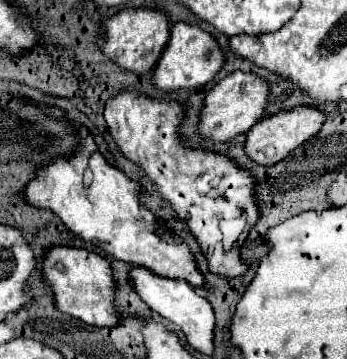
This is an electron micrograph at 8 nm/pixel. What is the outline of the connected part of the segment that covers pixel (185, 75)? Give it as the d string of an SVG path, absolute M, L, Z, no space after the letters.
M179 22L171 26L169 42L161 52L161 58L151 70L151 84L155 90L161 90L161 92L173 92L181 88L187 88L187 90L199 88L209 80L213 80L213 76L221 70L221 66L223 66L223 54L215 38L197 26L187 26Z

